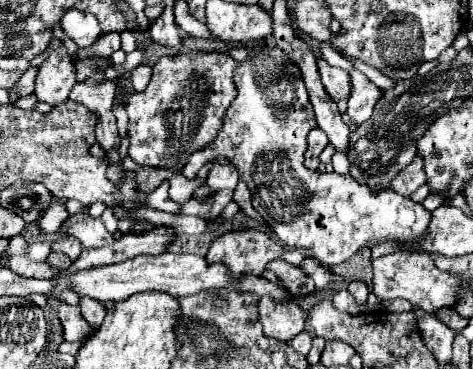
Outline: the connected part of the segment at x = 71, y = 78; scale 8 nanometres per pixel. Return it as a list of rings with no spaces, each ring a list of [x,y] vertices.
[[[60,22],[54,25],[53,35],[61,42],[61,46],[51,51],[49,57],[41,63],[35,81],[35,95],[39,97],[39,101],[55,107],[67,101],[73,85],[77,83],[77,69],[75,65],[71,65],[71,59],[67,55]]]

